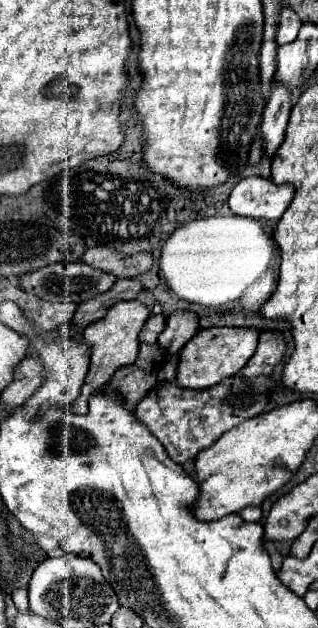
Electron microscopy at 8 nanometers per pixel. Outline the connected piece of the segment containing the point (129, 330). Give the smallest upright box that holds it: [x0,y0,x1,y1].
[70,300,150,414]

